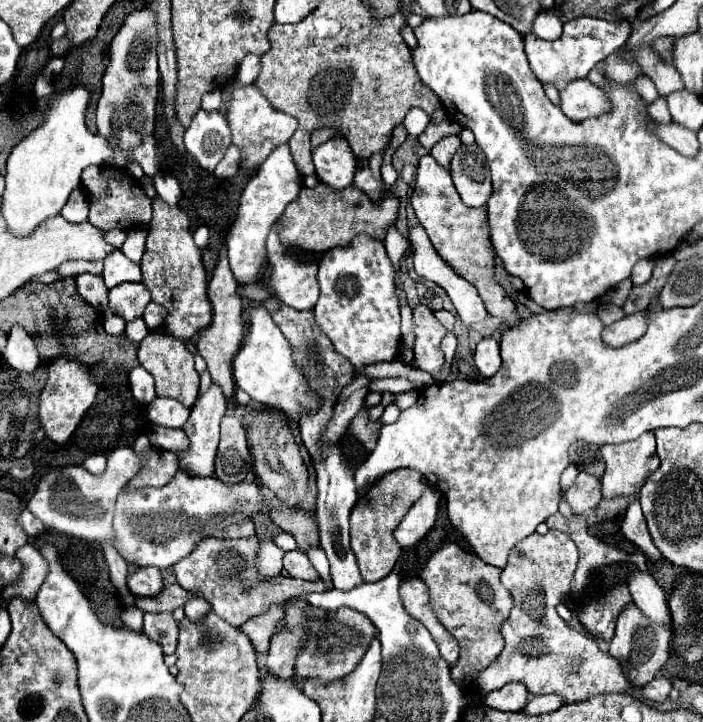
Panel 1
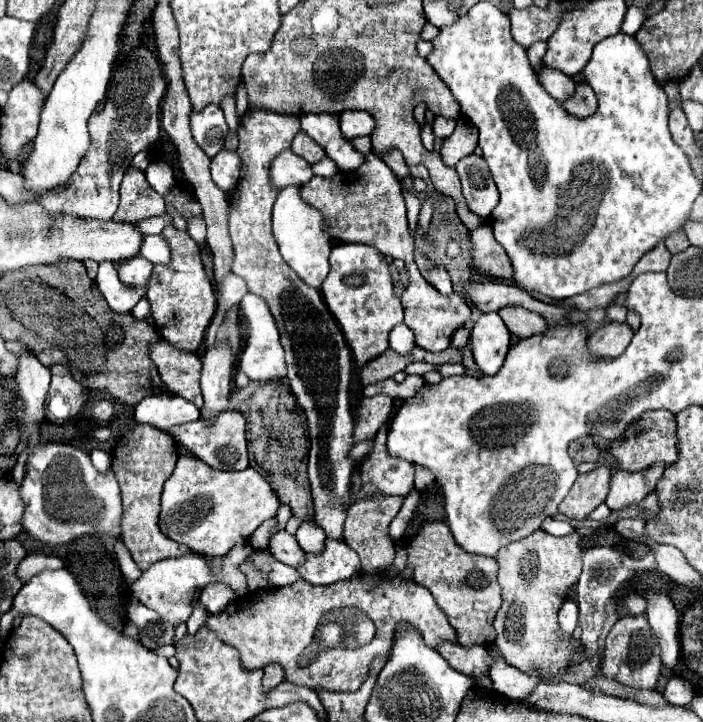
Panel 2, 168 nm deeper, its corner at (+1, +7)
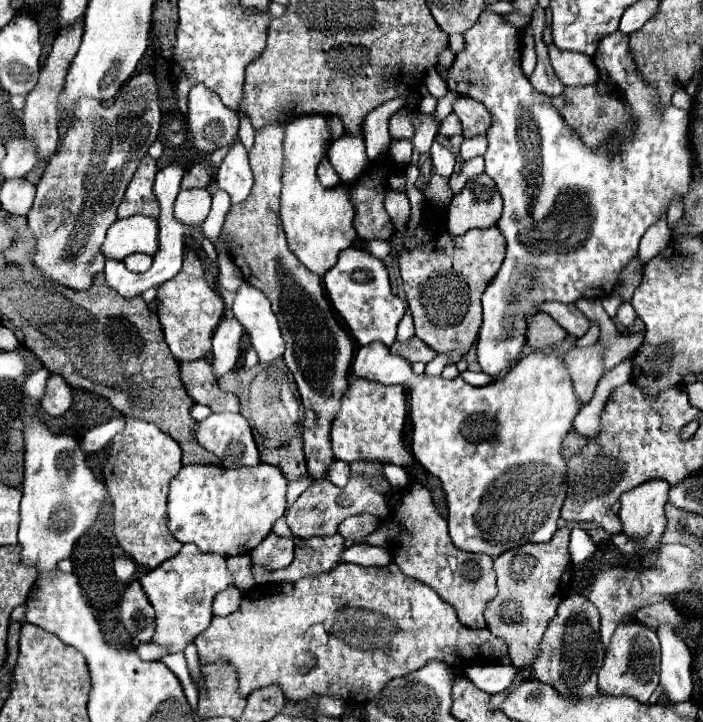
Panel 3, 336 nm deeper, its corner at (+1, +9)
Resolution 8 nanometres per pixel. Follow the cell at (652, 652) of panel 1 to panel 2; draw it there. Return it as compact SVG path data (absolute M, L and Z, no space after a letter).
M632 614L622 616L606 636L606 656L600 666L600 672L612 680L618 680L620 684L652 690L658 682L660 670L662 670L660 646L648 620L644 616L632 616Z

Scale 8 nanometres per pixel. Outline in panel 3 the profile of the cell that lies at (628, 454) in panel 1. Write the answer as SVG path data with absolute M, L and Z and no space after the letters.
M650 480L620 498L622 510L618 516L622 534L638 540L642 544L640 552L654 550L662 540L666 530L664 504L668 502L668 488L670 484L664 480Z

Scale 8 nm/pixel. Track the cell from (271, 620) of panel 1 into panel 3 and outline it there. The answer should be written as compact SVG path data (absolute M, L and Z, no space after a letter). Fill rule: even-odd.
M394 562L382 568L340 564L330 572L306 576L290 584L258 584L244 594L236 612L224 618L214 616L208 630L200 634L194 644L202 664L226 660L234 666L240 684L238 690L244 698L258 688L278 684L286 700L304 700L312 694L338 694L346 702L356 704L376 698L392 678L410 674L430 660L440 660L452 668L464 670L466 666L476 664L484 654L484 664L494 664L508 654L508 646L502 638L494 636L488 628L466 628L460 624L450 604L446 604L430 586L414 578L406 578ZM318 622L324 624L330 634L326 646L302 636Z

